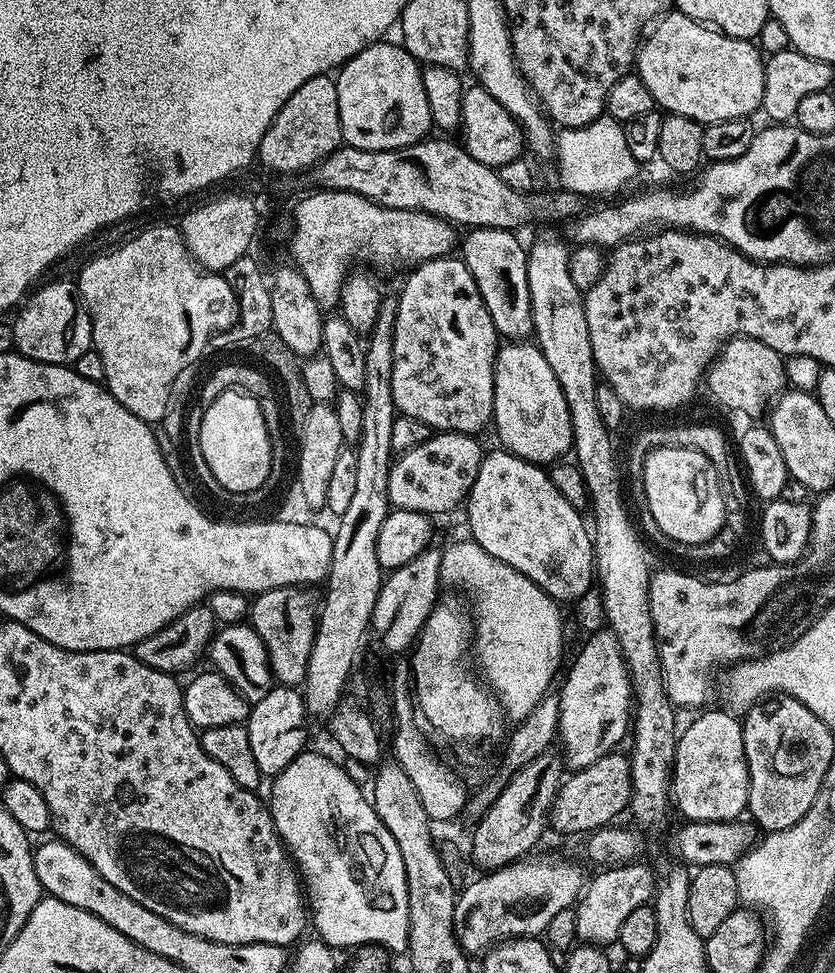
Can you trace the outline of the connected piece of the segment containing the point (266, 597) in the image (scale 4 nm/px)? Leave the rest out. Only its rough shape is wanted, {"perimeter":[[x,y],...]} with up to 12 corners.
{"perimeter":[[300,586],[250,604],[273,677],[303,685],[317,601]]}

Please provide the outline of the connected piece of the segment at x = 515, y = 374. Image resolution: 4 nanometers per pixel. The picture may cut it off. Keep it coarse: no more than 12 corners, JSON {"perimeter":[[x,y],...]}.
{"perimeter":[[532,342],[496,353],[494,429],[551,465],[572,452],[566,394]]}

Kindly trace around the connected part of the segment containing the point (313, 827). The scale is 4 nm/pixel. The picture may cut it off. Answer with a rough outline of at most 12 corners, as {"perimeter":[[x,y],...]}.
{"perimeter":[[305,750],[270,811],[333,950],[408,947],[406,870],[365,789]]}

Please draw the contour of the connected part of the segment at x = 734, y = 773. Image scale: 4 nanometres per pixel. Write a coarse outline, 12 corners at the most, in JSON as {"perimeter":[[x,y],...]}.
{"perimeter":[[704,710],[679,733],[670,800],[685,821],[748,807],[744,725]]}

